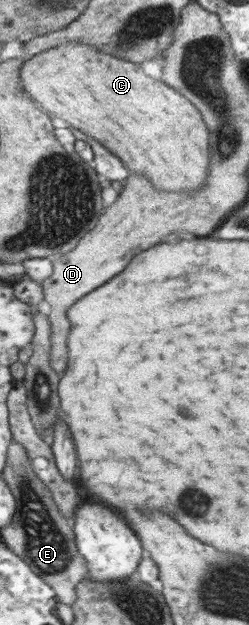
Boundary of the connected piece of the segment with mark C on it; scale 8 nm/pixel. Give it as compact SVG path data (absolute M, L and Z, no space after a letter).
M69 43L66 46L57 46L50 48L48 50L43 50L38 52L29 58L24 60L22 65L20 65L18 74L20 85L22 90L31 98L31 100L40 104L48 114L52 114L51 117L57 117L62 120L66 120L72 128L80 130L82 134L90 136L92 140L96 140L100 146L104 146L108 152L112 152L120 162L124 162L122 166L126 166L128 170L132 170L134 174L142 174L144 178L148 178L148 182L152 182L152 186L156 190L166 190L166 192L180 192L182 188L186 192L194 192L198 190L200 186L204 186L204 180L206 180L206 168L208 168L208 130L204 126L204 122L200 120L200 114L198 110L184 98L180 96L178 92L174 92L172 88L168 88L166 84L162 82L156 82L156 78L152 78L152 74L148 74L148 70L140 70L136 64L130 64L126 60L118 60L114 56L108 56L108 54L102 54L98 50L94 50L90 44L80 44L80 43Z

